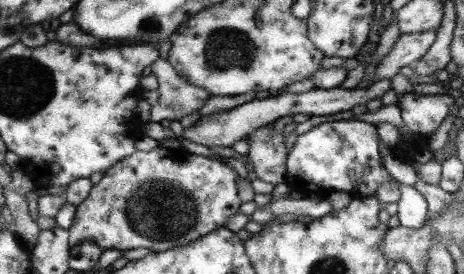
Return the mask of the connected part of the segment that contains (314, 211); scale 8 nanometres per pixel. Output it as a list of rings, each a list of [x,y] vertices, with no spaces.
[[[306,195],[298,200],[288,200],[288,197],[282,197],[270,201],[269,206],[274,216],[282,215],[282,213],[294,213],[294,215],[308,215],[313,219],[320,219],[334,211],[332,205],[321,195]]]

